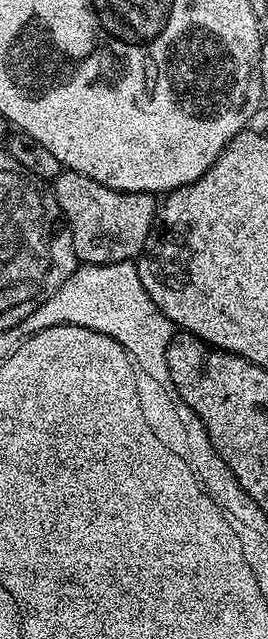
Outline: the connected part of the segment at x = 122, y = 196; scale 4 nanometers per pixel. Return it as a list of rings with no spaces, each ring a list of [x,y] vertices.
[[[67,170],[61,171],[50,187],[72,235],[74,254],[80,264],[135,261],[143,252],[158,211],[158,200],[153,193],[114,190],[102,186],[102,182],[94,182],[94,178],[86,178],[86,174]]]

